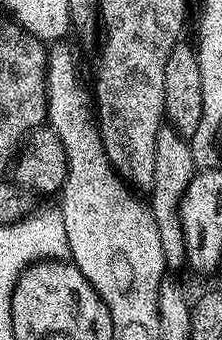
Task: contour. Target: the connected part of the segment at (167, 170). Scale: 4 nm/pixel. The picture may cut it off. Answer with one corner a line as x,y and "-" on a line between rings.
161,126
154,138
154,182
150,189
150,207
158,226
158,238
162,238
164,262
169,269
184,268
186,264
186,244
180,222
180,202
186,186
190,186
198,167
191,154
191,146
185,137
171,126

